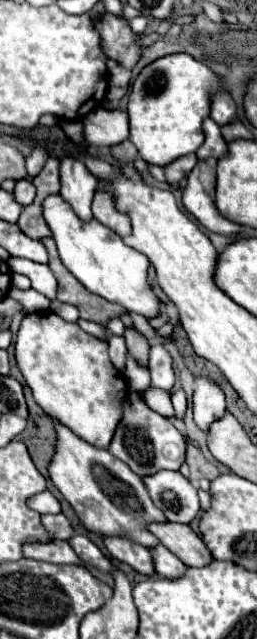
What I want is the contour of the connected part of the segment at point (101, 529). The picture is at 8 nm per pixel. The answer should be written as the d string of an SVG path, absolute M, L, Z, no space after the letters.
M51 417L51 421L57 431L57 443L47 471L53 485L71 503L85 527L99 535L125 535L149 549L159 545L159 539L147 531L147 525L167 519L149 499L143 479L125 463L115 459L107 449L93 447L57 419Z

